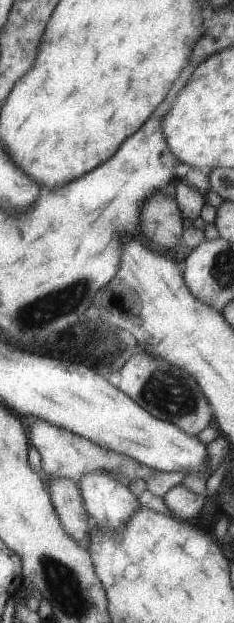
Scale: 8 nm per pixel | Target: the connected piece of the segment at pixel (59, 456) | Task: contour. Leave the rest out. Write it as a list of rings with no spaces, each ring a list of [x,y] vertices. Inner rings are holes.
[[[33,417],[26,418],[25,422],[26,436],[30,446],[33,446],[39,456],[41,456],[41,480],[46,483],[53,477],[65,477],[71,479],[75,483],[79,482],[79,477],[87,471],[95,471],[95,469],[103,469],[108,473],[113,473],[116,477],[125,476],[131,479],[147,479],[151,477],[155,471],[137,463],[137,461],[123,457],[117,453],[107,451],[76,435],[67,432],[64,428],[56,427],[43,419],[36,419]]]

